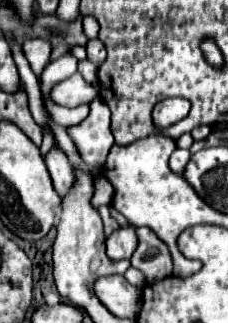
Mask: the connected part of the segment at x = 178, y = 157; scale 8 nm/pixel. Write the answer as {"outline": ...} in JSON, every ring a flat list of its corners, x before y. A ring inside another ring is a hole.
{"outline":[[175,149,173,155,171,155,171,159,169,159,169,167,171,167,175,173,183,175,183,169,187,167,187,161,189,161,189,159,191,159,191,153,189,153,189,151,185,151,185,149]]}

